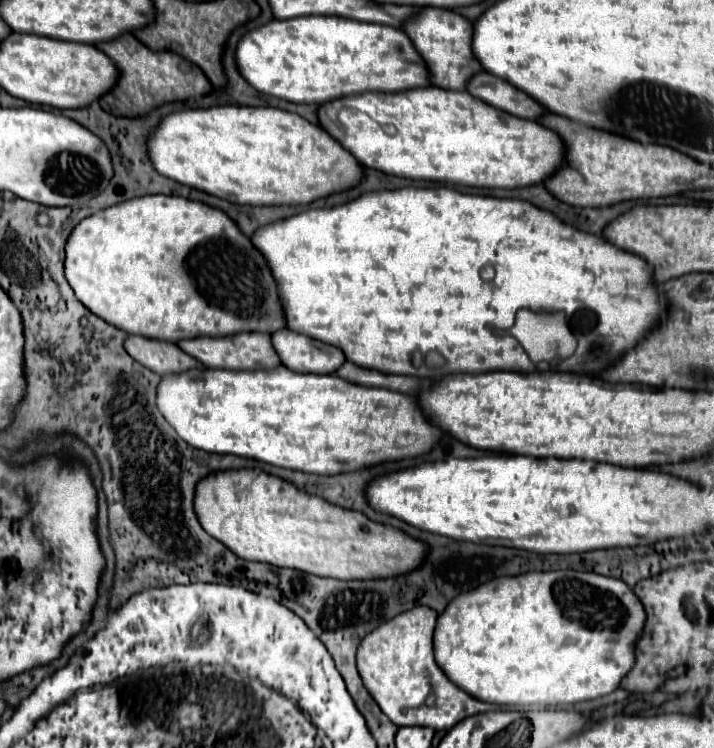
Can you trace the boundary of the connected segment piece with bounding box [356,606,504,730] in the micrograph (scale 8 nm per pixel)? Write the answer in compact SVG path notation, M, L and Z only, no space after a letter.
M416 606L398 614L394 620L382 624L362 640L358 648L358 672L366 690L372 694L380 710L396 726L428 726L434 730L448 730L466 716L490 710L504 710L494 704L472 698L438 668L434 660L434 628L438 612L428 606Z

